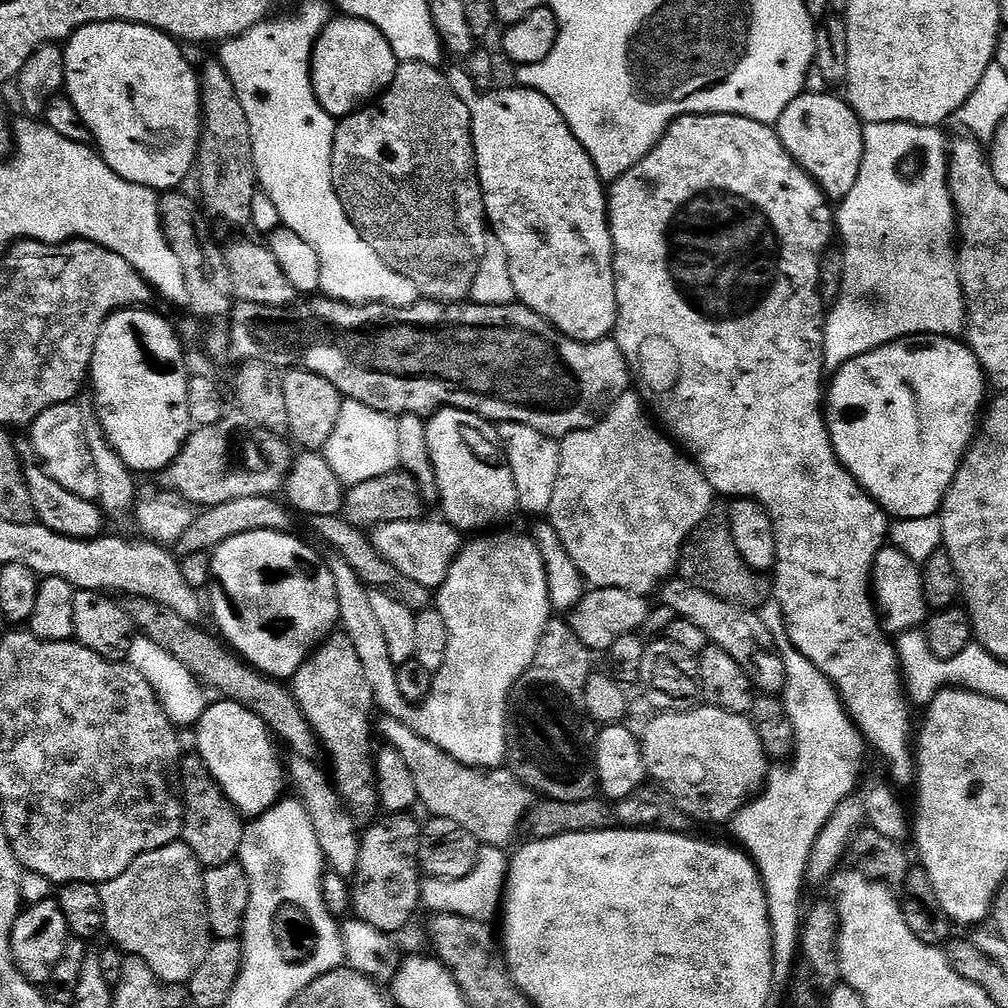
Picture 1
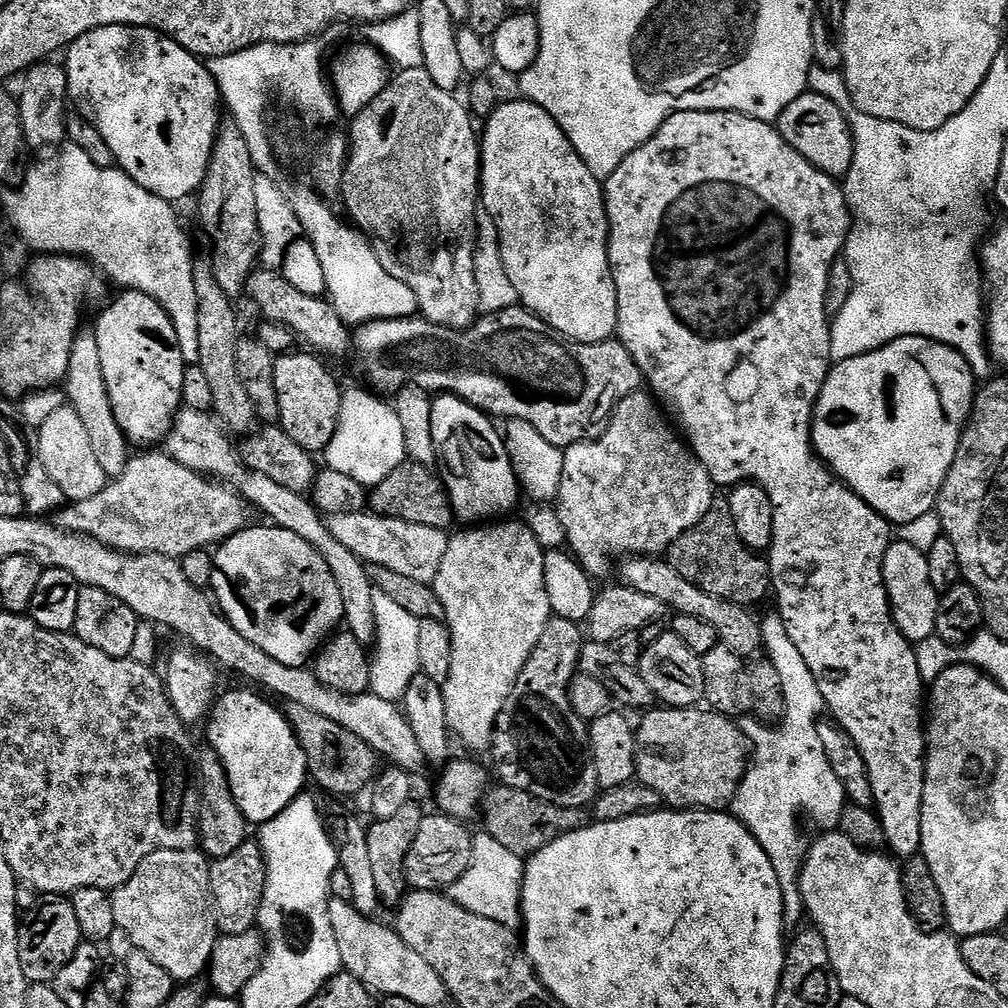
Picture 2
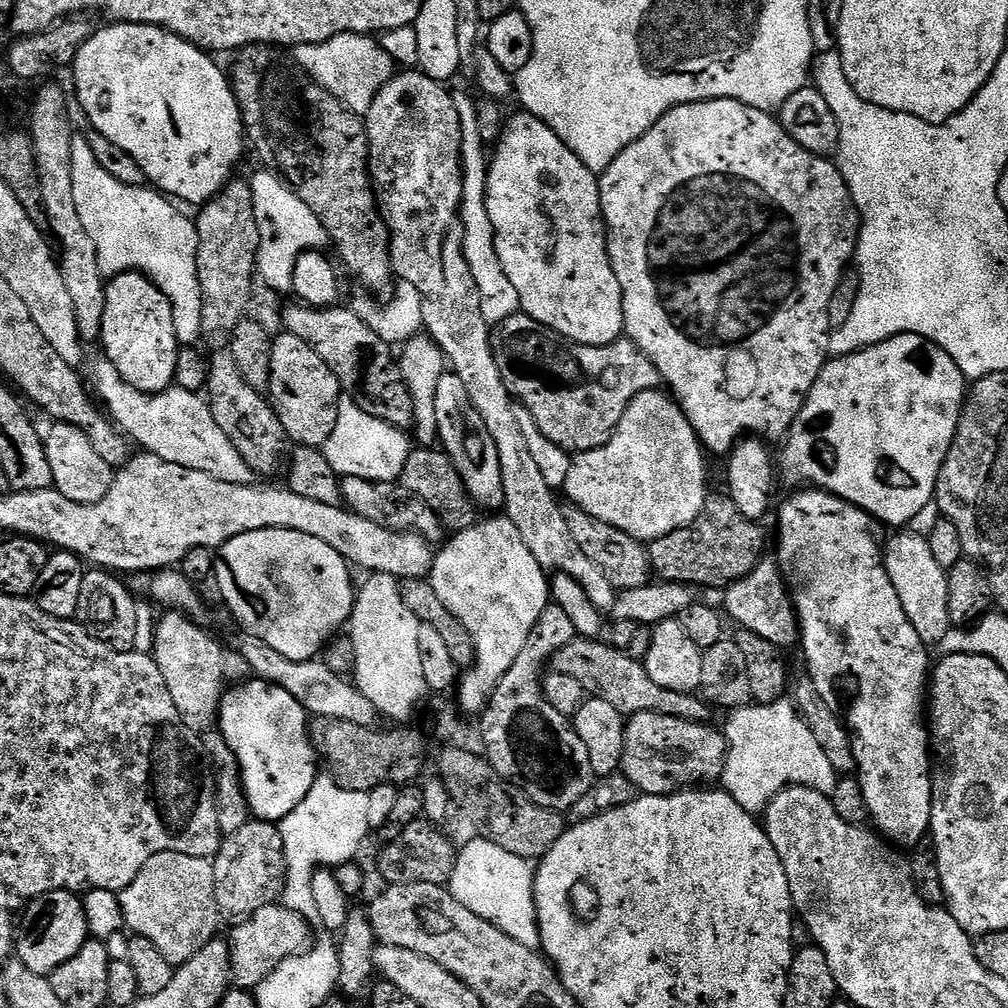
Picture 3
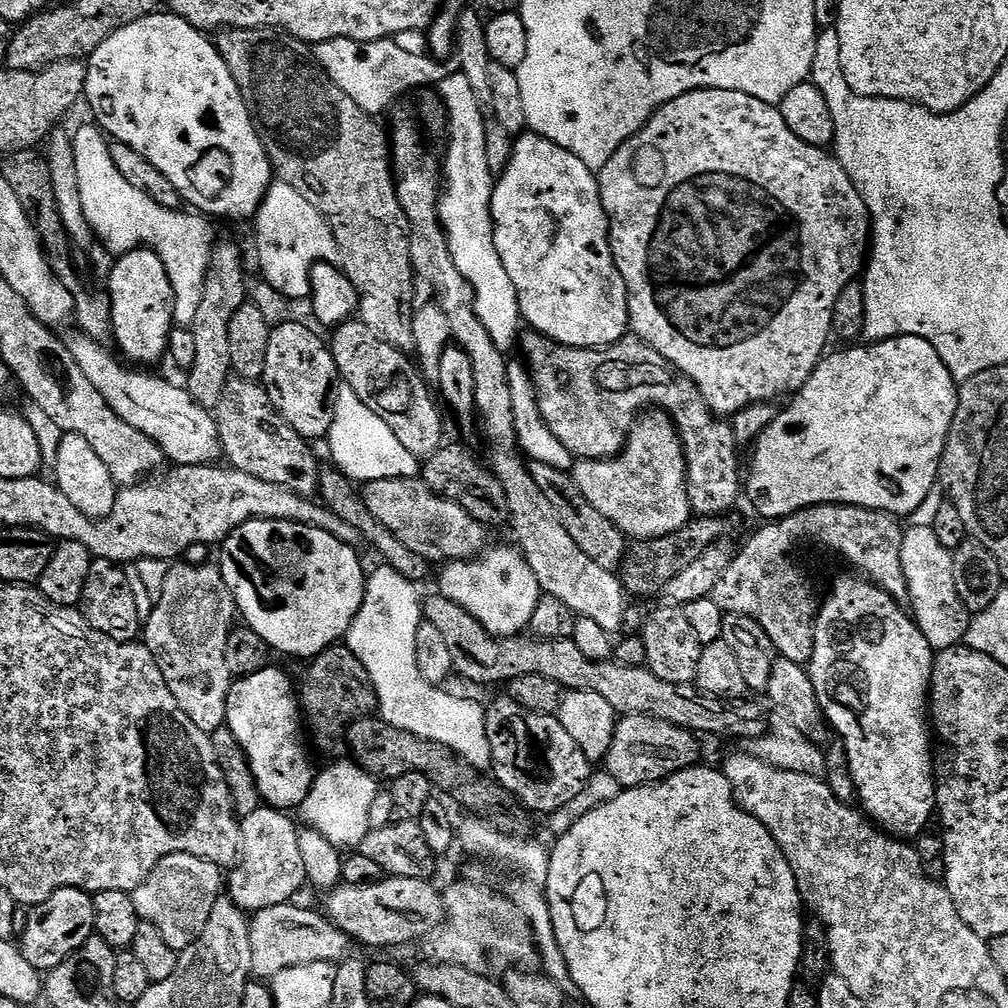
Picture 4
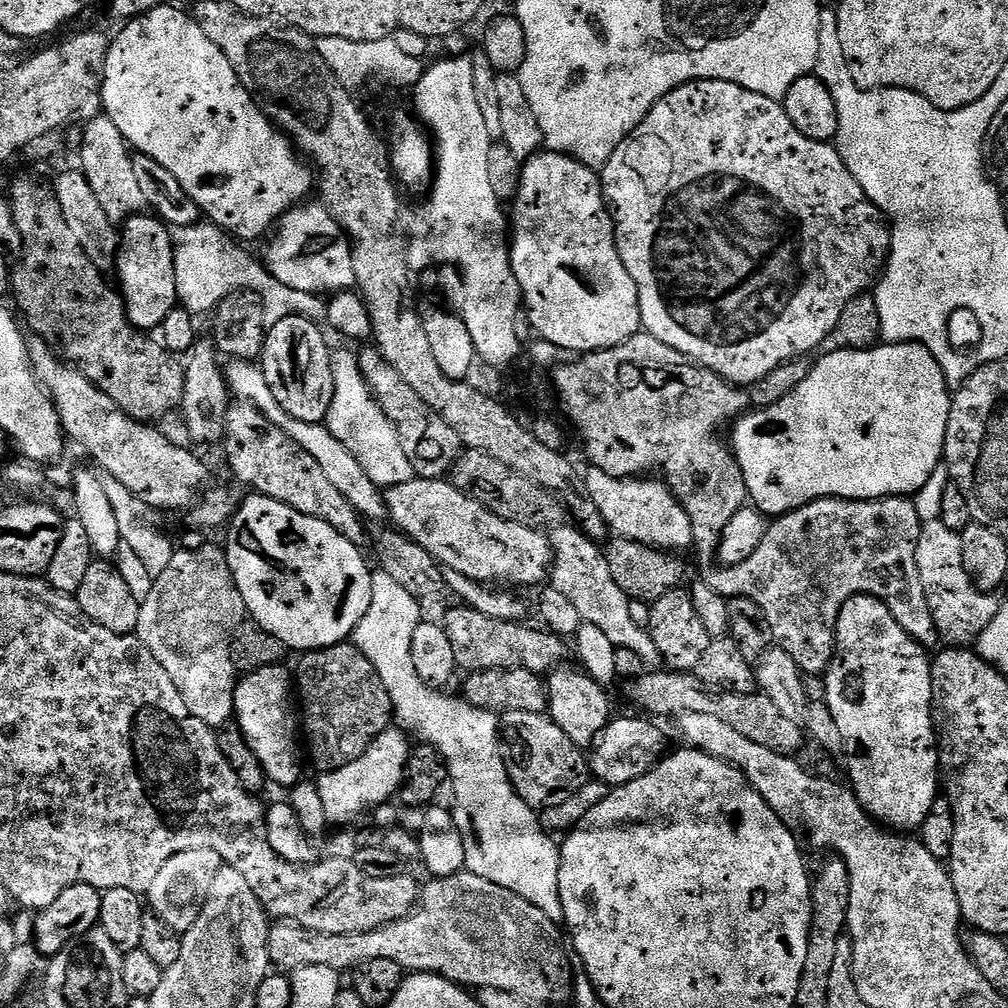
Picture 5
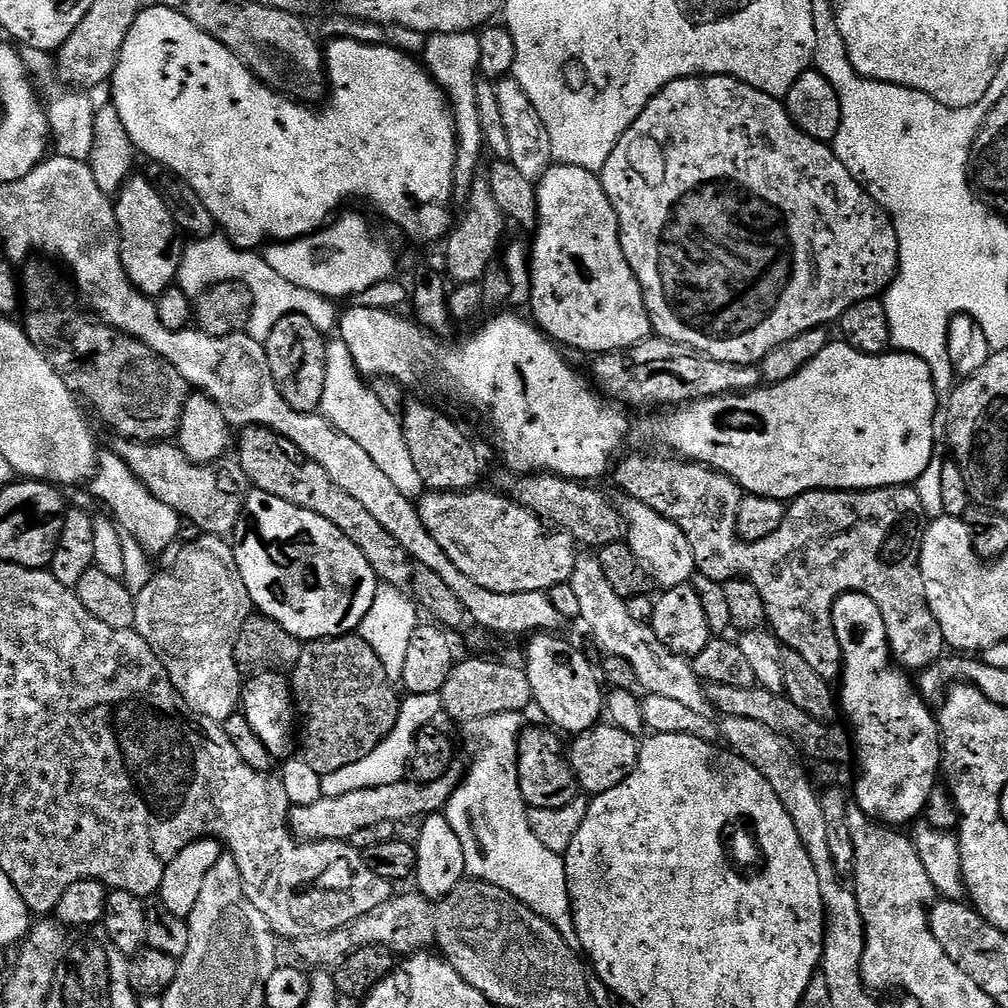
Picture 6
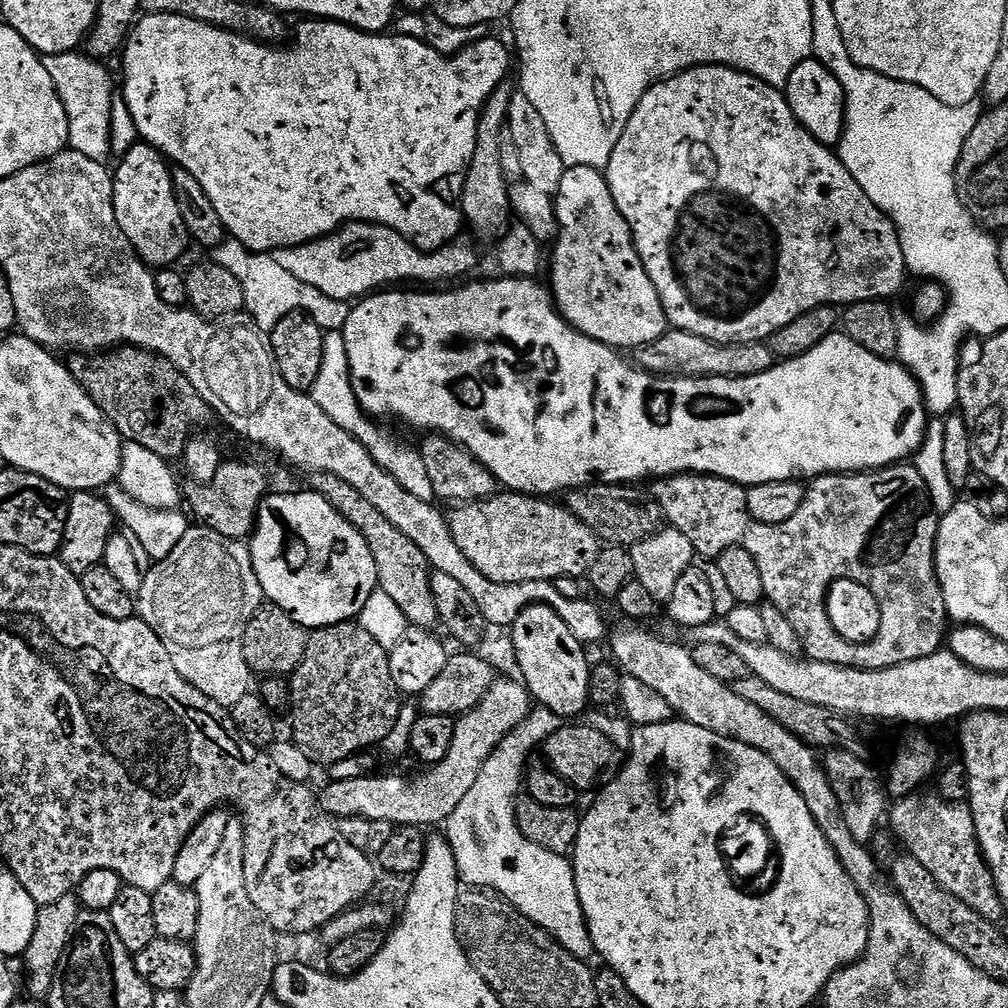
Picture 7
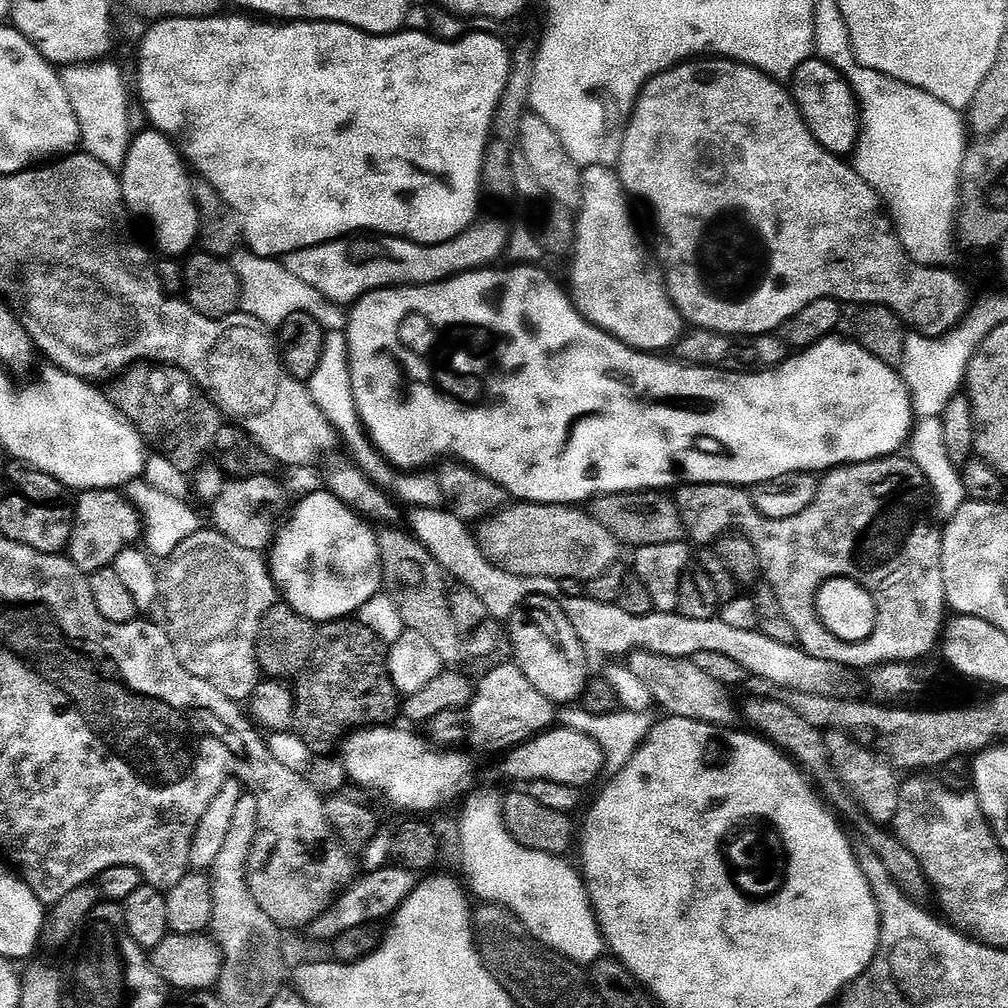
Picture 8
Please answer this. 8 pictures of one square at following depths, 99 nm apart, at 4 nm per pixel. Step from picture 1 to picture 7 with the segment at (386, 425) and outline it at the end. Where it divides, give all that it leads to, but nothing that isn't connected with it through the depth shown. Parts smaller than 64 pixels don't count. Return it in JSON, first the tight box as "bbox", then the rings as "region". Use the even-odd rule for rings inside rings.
{"bbox":[310,358,436,503],"region":[[[326,358],[322,362],[316,385],[310,390],[312,399],[318,402],[318,406],[322,406],[322,410],[326,410],[326,414],[330,414],[335,424],[342,426],[342,430],[346,430],[358,442],[362,442],[362,446],[366,446],[370,458],[374,458],[374,462],[378,462],[378,466],[382,466],[386,474],[395,478],[402,490],[414,494],[414,498],[422,498],[422,502],[433,503],[436,500],[434,485],[430,483],[430,473],[426,471],[426,462],[422,462],[419,451],[415,447],[407,448],[406,445],[399,444],[386,429],[379,428],[376,425],[379,423],[360,407],[352,389],[352,378],[348,374],[348,361],[339,359]]]}

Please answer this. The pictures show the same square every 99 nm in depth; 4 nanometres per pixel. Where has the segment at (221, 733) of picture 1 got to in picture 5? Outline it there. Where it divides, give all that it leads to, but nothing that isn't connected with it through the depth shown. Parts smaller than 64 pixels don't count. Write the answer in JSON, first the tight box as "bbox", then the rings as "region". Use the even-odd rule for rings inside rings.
{"bbox":[234,663,302,790],"region":[[[283,663],[274,666],[266,666],[259,668],[253,672],[241,675],[236,685],[236,693],[234,694],[234,713],[235,723],[240,725],[242,734],[246,738],[246,742],[250,742],[250,750],[254,750],[254,758],[258,758],[258,762],[262,762],[262,770],[268,775],[269,781],[274,785],[281,784],[285,790],[291,790],[301,783],[300,776],[300,756],[302,760],[302,752],[296,749],[295,736],[298,732],[292,729],[292,708],[294,712],[294,704],[288,699],[294,696],[294,676],[291,671],[284,669]]]}

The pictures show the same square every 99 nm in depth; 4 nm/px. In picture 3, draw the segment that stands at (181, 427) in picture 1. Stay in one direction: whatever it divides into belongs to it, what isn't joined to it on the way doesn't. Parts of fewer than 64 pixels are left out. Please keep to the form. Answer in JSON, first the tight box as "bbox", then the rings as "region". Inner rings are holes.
{"bbox":[99,272,182,394],"region":[[[123,272],[111,277],[105,283],[104,293],[106,311],[102,313],[99,343],[104,344],[103,355],[112,363],[114,370],[118,370],[118,374],[127,384],[149,394],[165,392],[167,388],[173,387],[175,366],[182,345],[176,336],[174,310],[166,294],[162,294],[155,282],[140,272]]]}

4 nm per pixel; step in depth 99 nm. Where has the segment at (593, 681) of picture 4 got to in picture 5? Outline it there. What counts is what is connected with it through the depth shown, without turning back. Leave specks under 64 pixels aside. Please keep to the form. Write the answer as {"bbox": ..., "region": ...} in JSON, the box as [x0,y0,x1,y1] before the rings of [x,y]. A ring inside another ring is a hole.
{"bbox":[442,606,806,757],"region":[[[456,606],[442,617],[442,623],[446,630],[446,638],[450,638],[454,645],[454,658],[457,669],[461,673],[481,672],[482,670],[494,670],[495,668],[525,668],[531,672],[541,674],[551,673],[565,663],[564,655],[569,655],[570,648],[566,645],[565,637],[557,636],[555,632],[549,632],[543,627],[527,628],[527,623],[514,620],[495,620],[486,618],[486,614],[478,614],[478,610],[467,606]],[[648,670],[644,675],[637,676],[634,680],[627,681],[628,700],[645,708],[647,715],[672,716],[678,718],[682,714],[711,714],[712,717],[726,722],[732,729],[738,730],[745,738],[750,738],[758,746],[766,746],[766,750],[774,750],[774,754],[795,757],[796,751],[806,741],[806,733],[799,723],[790,718],[785,718],[776,709],[770,698],[754,694],[730,694],[718,692],[707,688],[696,675],[691,672],[674,672],[671,670]]]}

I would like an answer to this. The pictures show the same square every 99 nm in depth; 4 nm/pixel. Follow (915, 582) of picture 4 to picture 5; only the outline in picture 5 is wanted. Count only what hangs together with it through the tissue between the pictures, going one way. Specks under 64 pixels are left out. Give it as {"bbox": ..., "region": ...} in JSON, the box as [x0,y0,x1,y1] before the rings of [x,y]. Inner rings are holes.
{"bbox":[916,519,1001,646],"region":[[[939,519],[928,520],[920,530],[916,561],[939,639],[945,640],[943,643],[948,646],[971,645],[980,637],[982,630],[990,626],[1001,601],[995,595],[979,592],[970,582],[962,562],[960,534],[947,528]]]}

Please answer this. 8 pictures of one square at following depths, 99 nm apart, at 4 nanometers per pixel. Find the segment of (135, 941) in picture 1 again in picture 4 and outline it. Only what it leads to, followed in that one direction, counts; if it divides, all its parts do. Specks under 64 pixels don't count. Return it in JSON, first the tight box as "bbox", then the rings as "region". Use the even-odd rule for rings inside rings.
{"bbox":[132,854,222,954],"region":[[[170,854],[154,866],[150,878],[132,893],[141,921],[156,926],[166,943],[179,954],[188,949],[206,930],[216,901],[222,896],[222,870],[194,854]]]}

